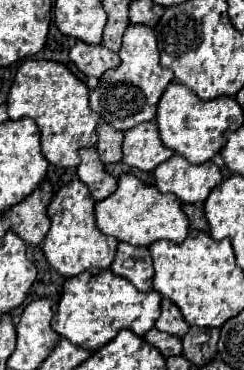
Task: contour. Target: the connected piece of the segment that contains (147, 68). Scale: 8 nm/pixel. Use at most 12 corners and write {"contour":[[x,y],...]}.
{"contour":[[129,25],[121,65],[91,91],[119,131],[151,121],[173,83],[153,29]]}

